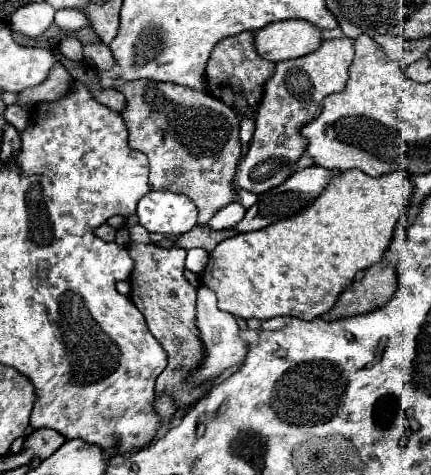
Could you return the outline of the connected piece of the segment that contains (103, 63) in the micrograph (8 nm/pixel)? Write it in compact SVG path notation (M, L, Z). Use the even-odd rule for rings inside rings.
M89 43L83 47L85 59L91 59L97 71L109 71L115 67L115 57L105 43Z

